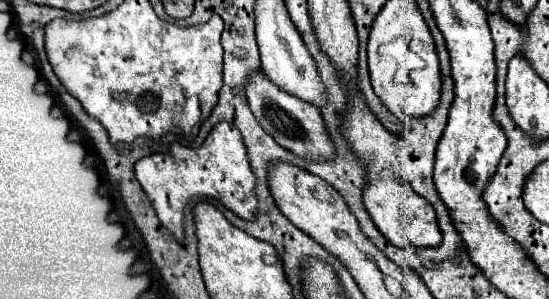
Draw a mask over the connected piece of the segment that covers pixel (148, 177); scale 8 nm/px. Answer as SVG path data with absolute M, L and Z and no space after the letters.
M227 121L215 125L199 149L175 143L169 155L157 153L143 157L135 163L135 177L151 201L161 225L169 229L179 243L185 241L185 207L191 199L217 199L245 221L253 221L259 207L255 193L257 177L251 169L243 137L239 129Z

